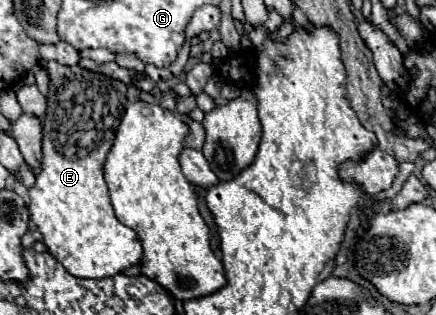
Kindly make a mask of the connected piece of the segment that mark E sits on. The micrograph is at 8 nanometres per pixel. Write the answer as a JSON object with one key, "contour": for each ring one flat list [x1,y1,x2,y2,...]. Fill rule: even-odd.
{"contour":[[44,62,50,76,48,110,42,120,42,172,36,176,36,184,30,188,30,222,42,232,44,244,50,254,64,264,64,268,78,278,106,278,124,272,126,268,140,264,142,244,132,228,124,226,110,204,108,186,104,182,104,160,110,152,116,130,124,116,128,84,108,78,104,74,86,70,82,66,64,66,60,62]]}

